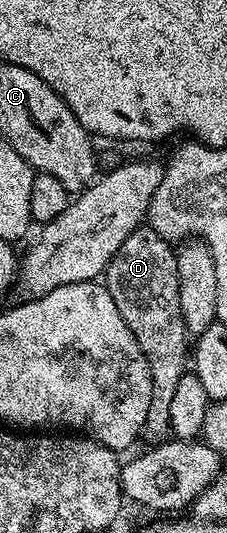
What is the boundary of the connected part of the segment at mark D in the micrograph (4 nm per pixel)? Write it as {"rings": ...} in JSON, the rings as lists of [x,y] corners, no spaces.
{"rings":[[[139,228],[123,240],[123,248],[115,252],[109,262],[109,267],[103,275],[103,283],[107,289],[108,297],[115,300],[115,308],[119,308],[119,316],[131,328],[143,356],[147,360],[147,368],[151,372],[151,405],[147,407],[147,420],[143,438],[146,443],[157,444],[170,433],[171,399],[175,392],[175,384],[187,373],[187,335],[183,316],[179,308],[179,276],[177,275],[177,256],[174,247],[166,238],[159,236],[159,232],[148,228]]]}

